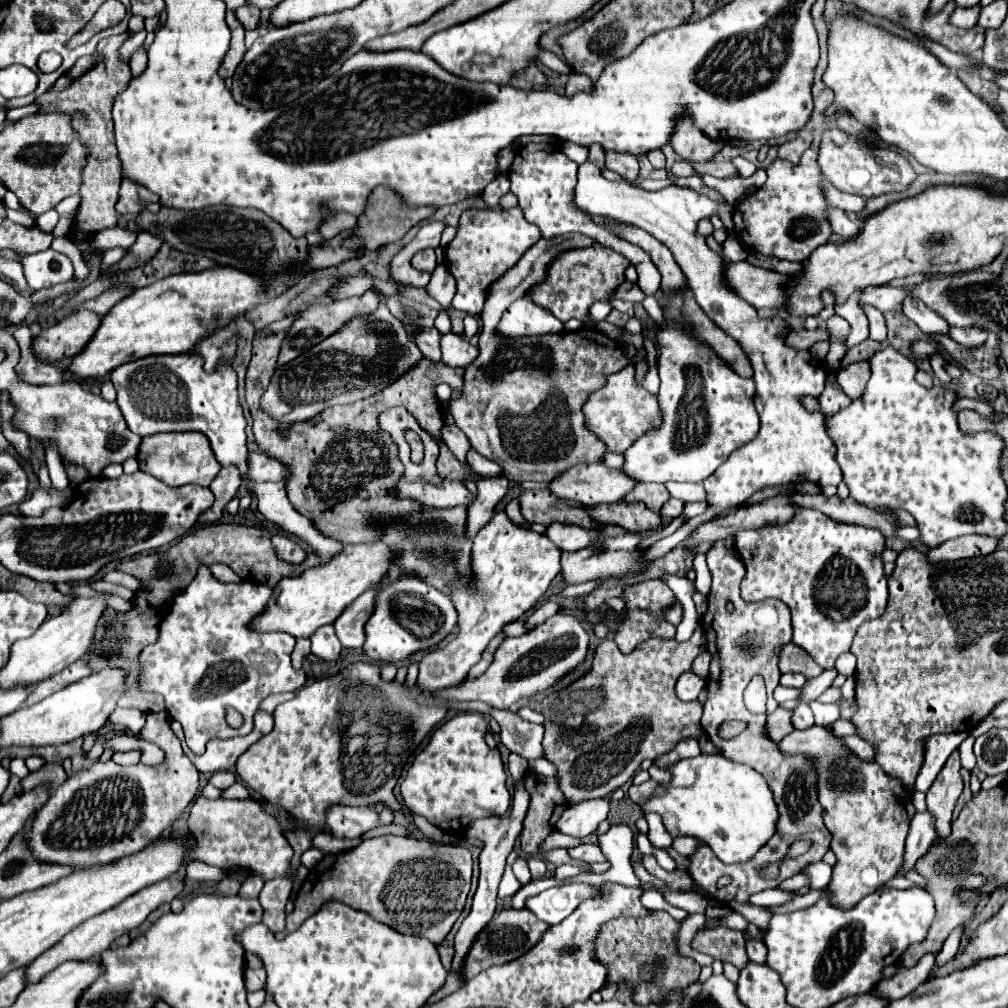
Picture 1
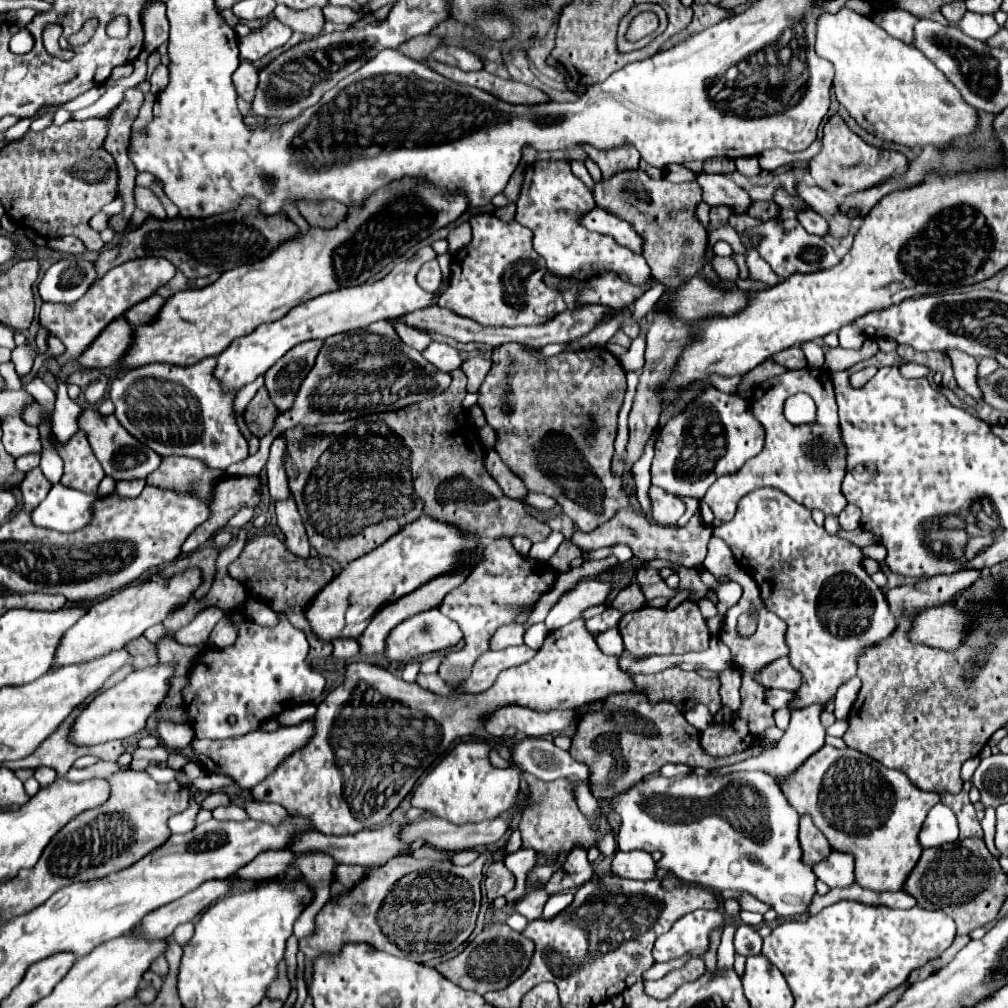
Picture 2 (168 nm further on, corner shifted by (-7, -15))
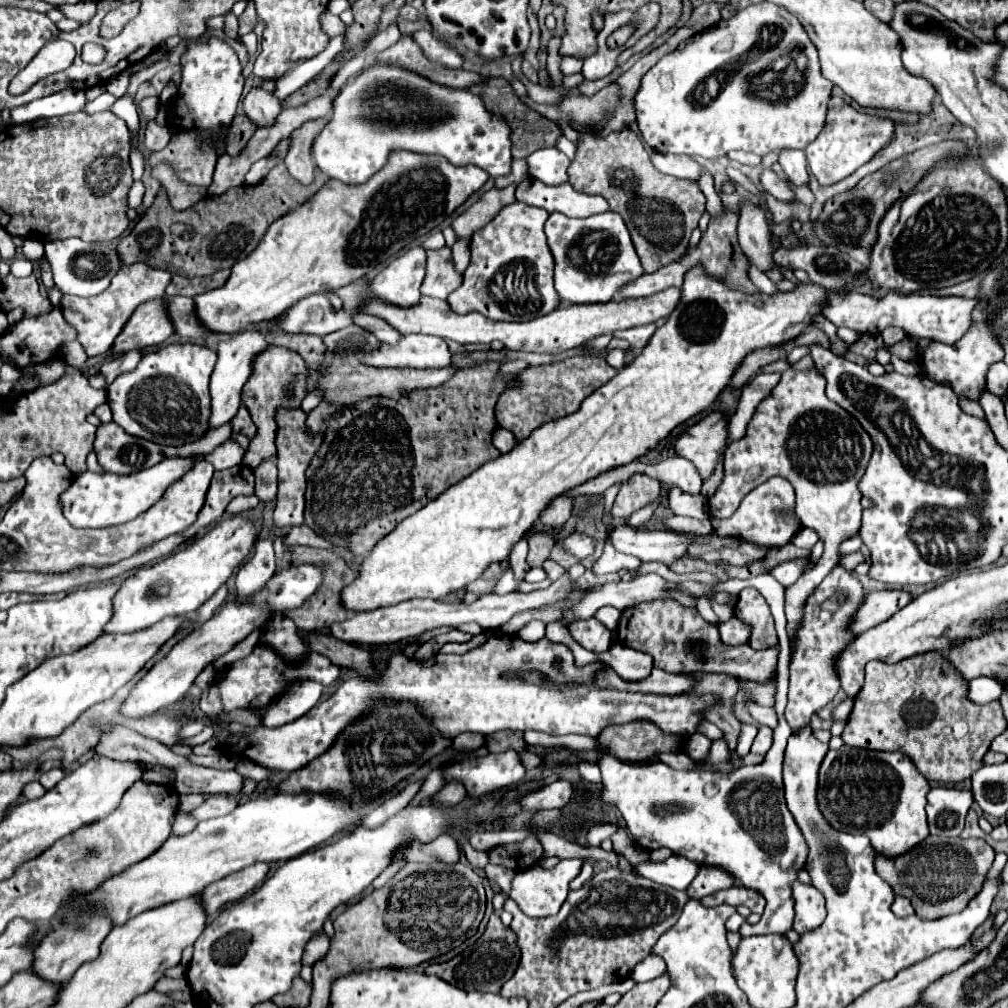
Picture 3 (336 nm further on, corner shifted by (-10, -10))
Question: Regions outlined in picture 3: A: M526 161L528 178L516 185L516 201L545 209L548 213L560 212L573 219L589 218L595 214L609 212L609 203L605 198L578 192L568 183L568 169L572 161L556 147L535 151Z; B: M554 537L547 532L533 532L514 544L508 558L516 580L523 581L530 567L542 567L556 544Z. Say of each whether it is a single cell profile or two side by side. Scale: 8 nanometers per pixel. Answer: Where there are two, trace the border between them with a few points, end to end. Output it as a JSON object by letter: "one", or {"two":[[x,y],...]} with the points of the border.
{"A":{"two":[[528,177],[530,176],[548,184],[567,183]]},"B":{"two":[[529,536],[527,539],[525,561],[530,566]]}}

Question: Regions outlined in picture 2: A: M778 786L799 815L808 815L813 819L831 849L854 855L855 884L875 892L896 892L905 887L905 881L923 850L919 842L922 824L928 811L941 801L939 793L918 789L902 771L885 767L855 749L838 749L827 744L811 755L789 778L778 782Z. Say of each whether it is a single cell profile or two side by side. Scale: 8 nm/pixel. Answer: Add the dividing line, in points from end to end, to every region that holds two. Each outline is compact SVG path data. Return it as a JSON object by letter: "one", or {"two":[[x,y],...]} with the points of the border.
{"A":"one"}

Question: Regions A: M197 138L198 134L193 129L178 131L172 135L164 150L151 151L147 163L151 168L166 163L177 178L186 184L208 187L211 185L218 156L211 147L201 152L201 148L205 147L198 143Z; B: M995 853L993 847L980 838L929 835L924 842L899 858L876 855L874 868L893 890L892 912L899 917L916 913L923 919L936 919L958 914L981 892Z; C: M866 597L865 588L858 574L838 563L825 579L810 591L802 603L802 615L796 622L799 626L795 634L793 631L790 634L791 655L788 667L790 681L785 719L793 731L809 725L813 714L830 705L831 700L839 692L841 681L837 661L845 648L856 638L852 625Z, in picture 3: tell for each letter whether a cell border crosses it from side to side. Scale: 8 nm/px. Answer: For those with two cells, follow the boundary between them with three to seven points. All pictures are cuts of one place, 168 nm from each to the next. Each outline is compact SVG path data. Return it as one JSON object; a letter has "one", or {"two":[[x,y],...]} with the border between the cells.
{"A":"one","B":{"two":[[894,895],[907,896],[914,912]]},"C":"one"}

